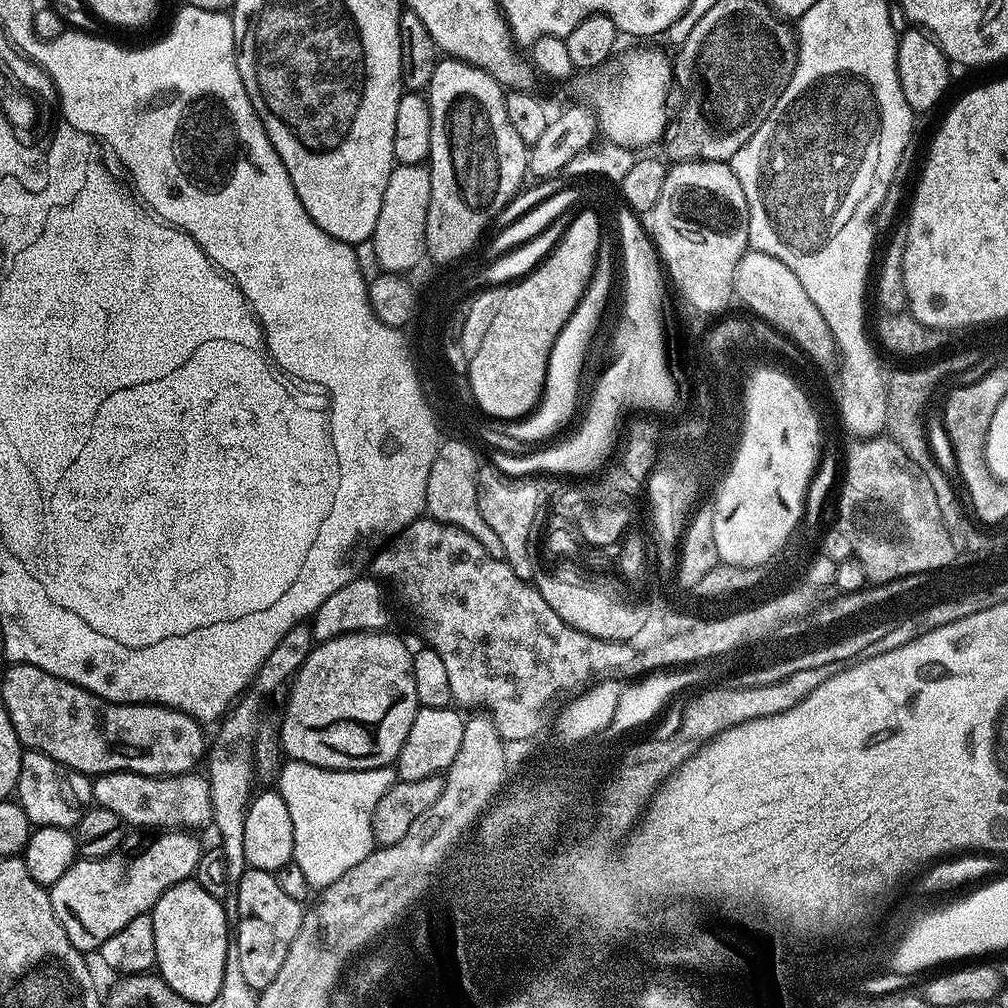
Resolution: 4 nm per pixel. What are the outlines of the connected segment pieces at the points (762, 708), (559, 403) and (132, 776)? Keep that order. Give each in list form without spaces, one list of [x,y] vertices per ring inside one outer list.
[[[837,665],[814,666],[814,670],[798,670],[788,672],[780,677],[775,684],[761,684],[760,686],[746,686],[745,688],[730,688],[711,686],[699,689],[684,704],[684,712],[679,713],[678,720],[684,723],[684,736],[696,746],[709,741],[719,732],[740,724],[746,716],[764,715],[764,712],[773,712],[776,709],[787,708],[790,704],[798,703],[806,694],[818,690],[826,678],[830,678],[838,670]]]
[[[601,248],[596,251],[596,268],[592,272],[590,282],[586,286],[583,298],[578,302],[574,314],[563,321],[558,338],[550,350],[548,369],[546,370],[546,382],[544,393],[540,396],[540,403],[526,416],[519,420],[510,420],[503,425],[507,437],[518,438],[518,441],[527,446],[536,446],[542,442],[548,442],[556,435],[559,428],[564,428],[572,420],[576,412],[576,399],[580,396],[580,371],[584,368],[584,355],[588,352],[588,343],[608,308],[608,299],[612,296],[614,280],[608,277],[608,252]]]
[[[199,771],[180,772],[177,776],[143,776],[140,772],[106,772],[92,780],[92,798],[99,807],[114,810],[124,819],[125,825],[137,824],[140,828],[152,830],[196,830],[213,819],[211,786],[207,775]]]

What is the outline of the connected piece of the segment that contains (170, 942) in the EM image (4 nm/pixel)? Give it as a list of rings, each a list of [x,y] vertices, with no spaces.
[[[189,878],[170,886],[170,890],[158,898],[150,913],[154,922],[158,975],[193,1006],[215,1005],[220,999],[230,939],[230,916],[224,913],[224,906],[221,901],[206,894],[195,879]]]

